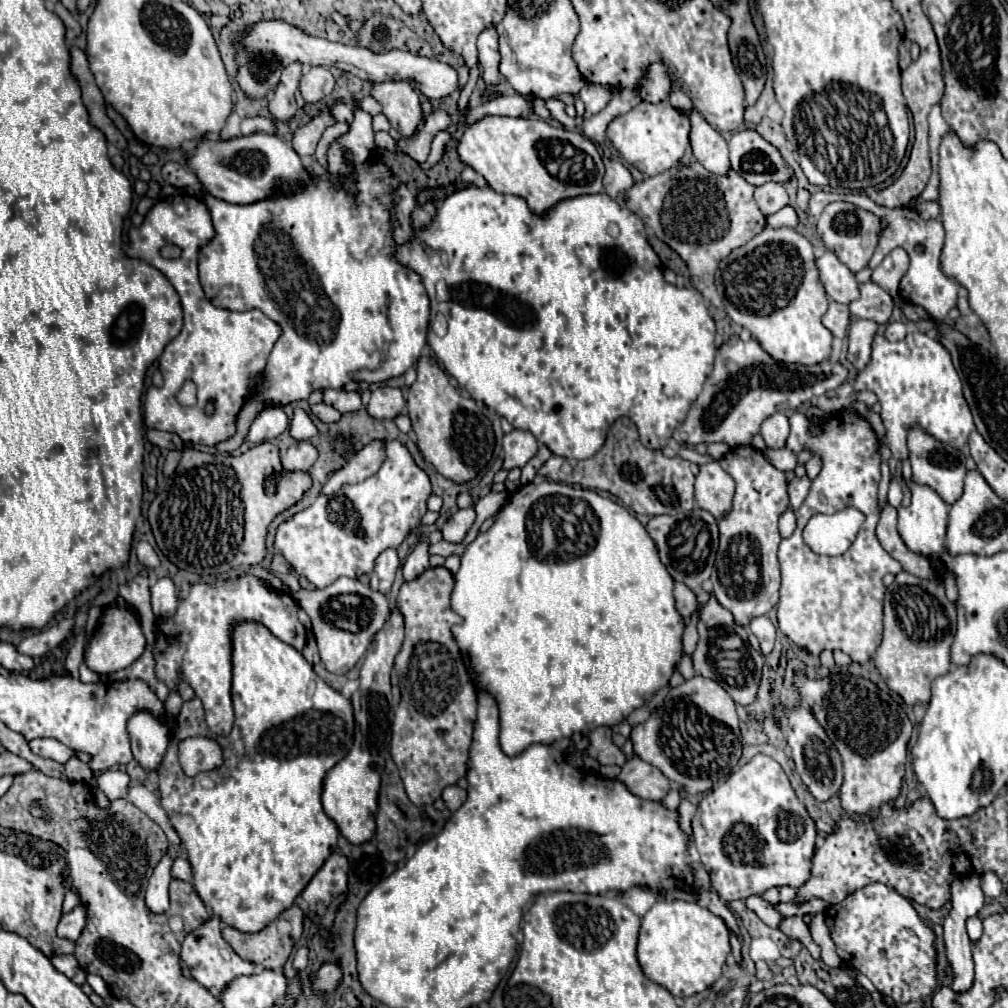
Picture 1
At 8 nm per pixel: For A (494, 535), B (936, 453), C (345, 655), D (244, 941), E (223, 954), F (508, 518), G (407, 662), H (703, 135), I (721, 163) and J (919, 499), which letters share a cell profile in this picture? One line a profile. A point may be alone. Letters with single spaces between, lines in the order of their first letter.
A F
B
C
D
E
G
H I
J

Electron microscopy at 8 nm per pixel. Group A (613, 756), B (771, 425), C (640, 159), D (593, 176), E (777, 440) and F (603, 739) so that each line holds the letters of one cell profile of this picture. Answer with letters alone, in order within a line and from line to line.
A F
B E
C
D

